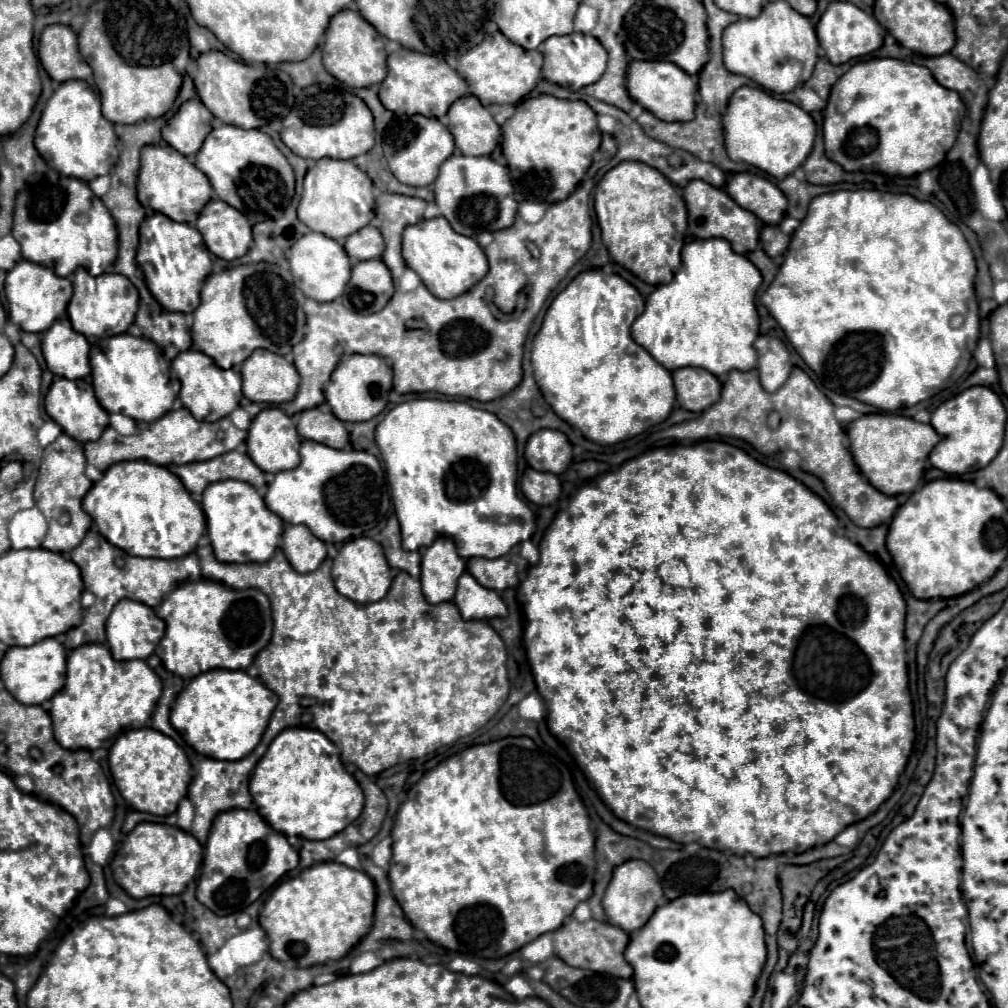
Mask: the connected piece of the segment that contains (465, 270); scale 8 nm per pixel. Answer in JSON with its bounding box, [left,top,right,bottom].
[403,216,487,298]

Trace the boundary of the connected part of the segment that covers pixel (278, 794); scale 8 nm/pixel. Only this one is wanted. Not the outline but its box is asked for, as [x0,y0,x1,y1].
[249,728,365,840]

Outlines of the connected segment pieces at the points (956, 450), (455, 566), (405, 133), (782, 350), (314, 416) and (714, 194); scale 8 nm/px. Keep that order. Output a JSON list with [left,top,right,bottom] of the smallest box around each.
[[929,386,1007,474],[421,538,465,604],[383,116,455,186],[755,336,791,392],[297,408,349,450],[683,180,759,254]]

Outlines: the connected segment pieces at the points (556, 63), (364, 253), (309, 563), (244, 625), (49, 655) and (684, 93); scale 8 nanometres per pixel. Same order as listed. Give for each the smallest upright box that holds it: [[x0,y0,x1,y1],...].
[[539,34,607,90],[343,226,385,260],[282,524,327,572],[155,580,273,678],[1,638,67,704],[627,60,697,122]]

